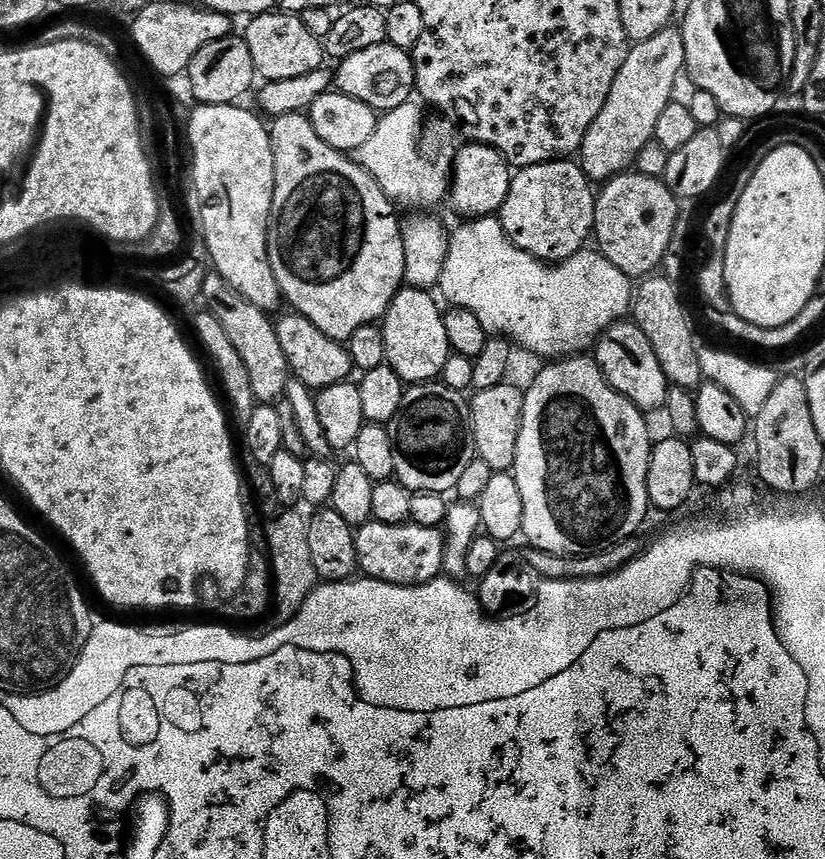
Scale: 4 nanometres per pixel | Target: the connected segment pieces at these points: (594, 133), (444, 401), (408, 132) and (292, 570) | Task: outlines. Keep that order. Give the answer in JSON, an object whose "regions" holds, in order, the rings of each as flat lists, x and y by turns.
{"regions":[[[679,27,663,28,654,38,629,47,622,70,618,70,618,78,614,78,610,98,606,98,602,114,594,118,594,126,590,126,578,153,578,163,589,180,607,182,635,165,636,156,642,154,642,146,653,143,658,118,662,110,673,103,676,79,684,71,684,33]],[[429,382,427,384,413,384,405,387,404,397,402,398,402,406,400,413,396,415,392,421,386,425,389,436,393,442,394,452,394,470,395,479,399,480,402,486,406,486,410,491,415,493,441,493,448,494,456,489,458,486,458,478,462,478,462,473,470,467,470,462,477,459,476,443,474,442,474,434,472,433,472,405,469,397,463,396,456,388,451,388,450,385,444,384,445,382]],[[411,99,398,106,398,110,383,113,377,119,374,138,358,146,354,159,397,205,418,208,414,210,436,210,432,208,449,199,452,165,458,148,444,132,424,136,424,112,425,105]],[[292,508,283,512,278,519,269,521,266,526,266,548,274,579,274,608,278,610,279,616,276,618,279,623,288,621,298,612,320,580,312,564,312,552,308,545,308,523,306,516,303,517,297,509]]]}

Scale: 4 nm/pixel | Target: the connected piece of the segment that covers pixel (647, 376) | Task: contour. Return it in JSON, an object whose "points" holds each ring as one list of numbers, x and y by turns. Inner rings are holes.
{"points":[[617,322,609,326,595,345,594,359,606,382,610,382,618,394,622,394,641,412,651,414,655,408,663,409,667,405,668,379,658,362,658,354,654,354,654,346,650,346,646,334,642,334,634,322]]}

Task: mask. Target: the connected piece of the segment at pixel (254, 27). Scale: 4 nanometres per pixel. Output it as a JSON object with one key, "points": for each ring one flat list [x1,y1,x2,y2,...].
{"points":[[279,10,264,13,261,16,251,17,247,21,248,29,242,32,244,41,250,46,250,58,254,58,256,75,261,81,285,80,286,78,302,78,302,74,310,74,318,70,325,63,326,48,322,40,315,37,296,14,289,14]]}

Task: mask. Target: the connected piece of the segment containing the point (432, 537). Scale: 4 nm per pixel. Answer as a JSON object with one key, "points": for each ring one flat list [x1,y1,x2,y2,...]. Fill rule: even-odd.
{"points":[[371,519,355,531,359,569,367,577,391,584,425,584,444,570,444,533,439,527,413,522,380,523]]}

